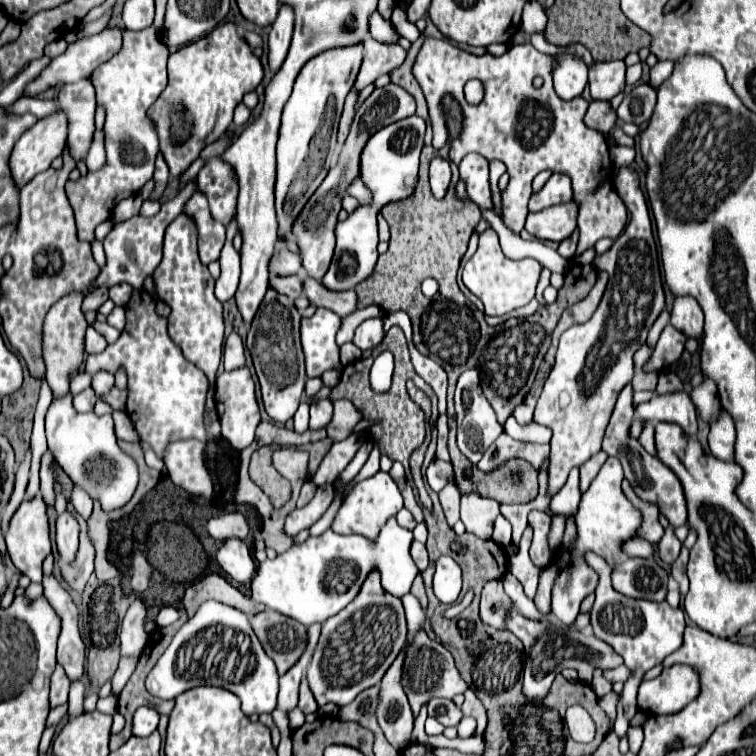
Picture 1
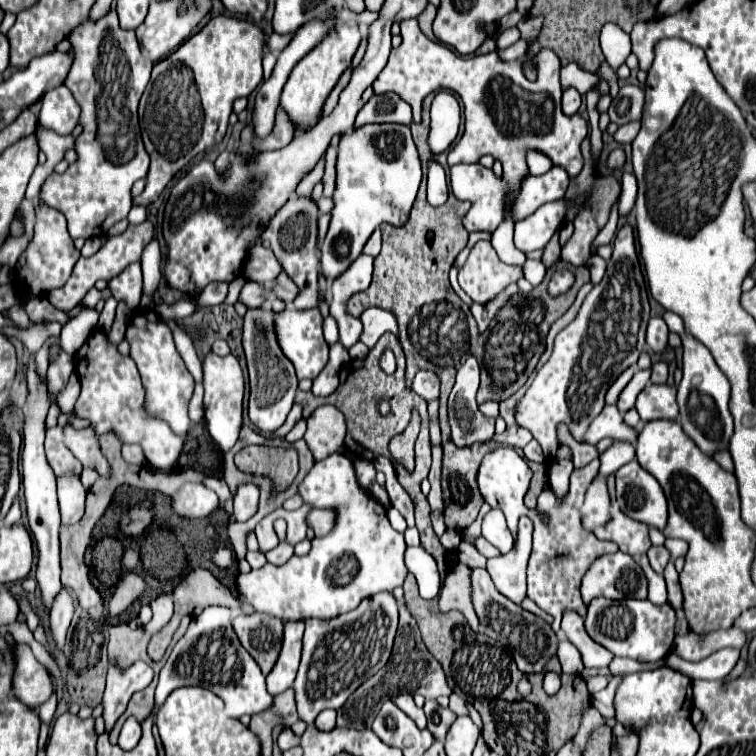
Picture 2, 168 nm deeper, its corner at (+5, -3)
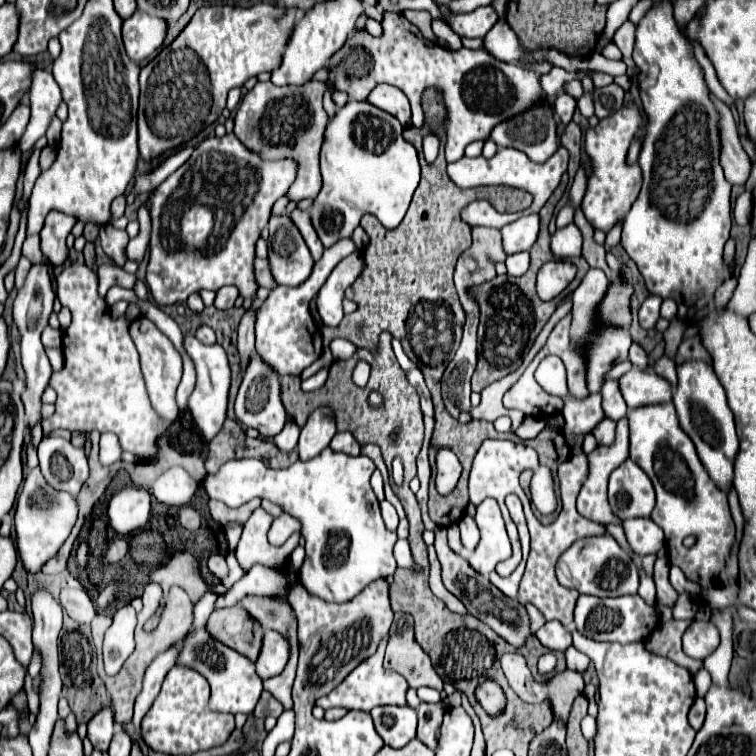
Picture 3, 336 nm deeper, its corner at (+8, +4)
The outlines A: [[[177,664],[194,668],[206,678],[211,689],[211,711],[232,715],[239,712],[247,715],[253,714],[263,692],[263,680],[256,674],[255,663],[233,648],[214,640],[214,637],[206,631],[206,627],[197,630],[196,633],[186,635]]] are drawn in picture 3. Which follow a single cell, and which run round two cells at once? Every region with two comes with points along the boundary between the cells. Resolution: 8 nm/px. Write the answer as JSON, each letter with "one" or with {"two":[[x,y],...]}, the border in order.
{"A":"one"}

